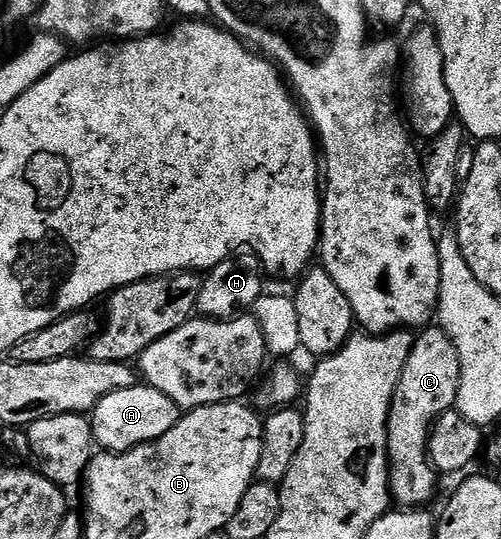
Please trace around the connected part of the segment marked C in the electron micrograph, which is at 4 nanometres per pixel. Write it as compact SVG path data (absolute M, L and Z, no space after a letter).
M428 325L415 335L415 343L411 347L409 357L405 361L405 369L399 378L395 396L387 418L387 470L391 498L396 504L407 509L419 509L435 495L435 478L437 472L431 466L431 457L427 453L429 432L436 419L455 407L461 377L461 361L457 357L457 349L453 341L438 325Z

